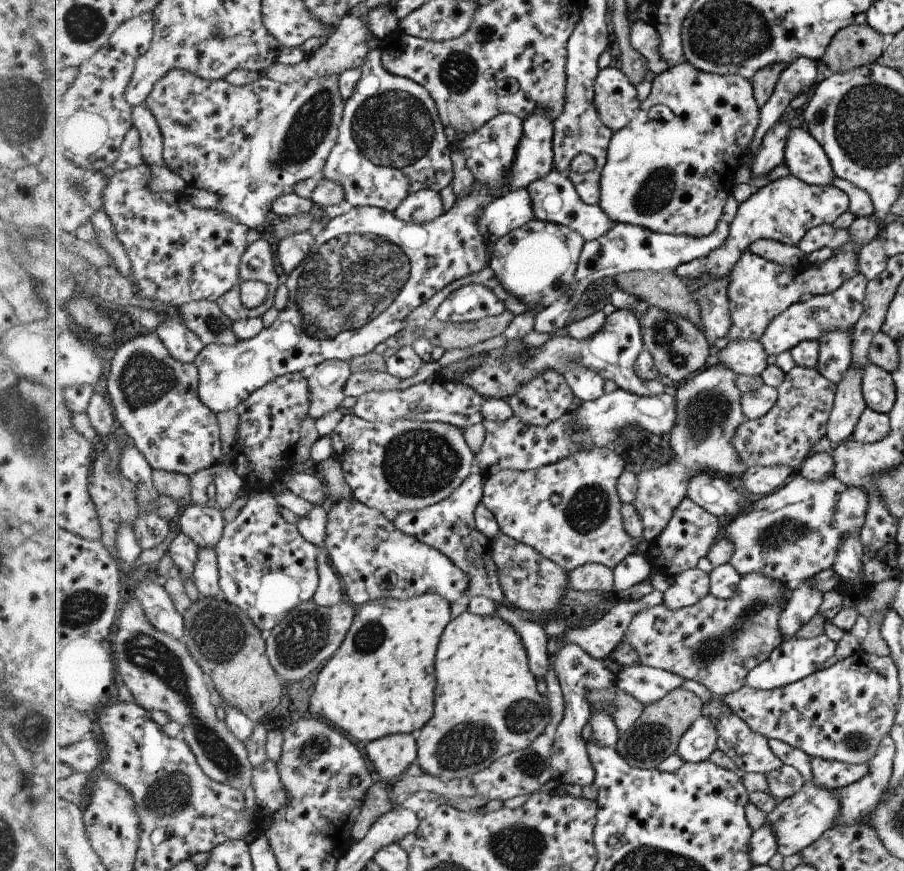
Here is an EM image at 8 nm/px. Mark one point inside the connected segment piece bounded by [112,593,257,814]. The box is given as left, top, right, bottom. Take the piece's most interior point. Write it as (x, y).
(162, 674)

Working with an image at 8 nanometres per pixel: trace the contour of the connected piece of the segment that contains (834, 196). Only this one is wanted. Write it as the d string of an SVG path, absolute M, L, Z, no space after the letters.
M792 174L785 178L771 181L766 186L754 192L747 202L740 204L738 214L731 219L730 236L719 250L711 252L707 258L699 258L683 264L675 272L683 280L719 280L725 276L731 277L733 268L741 254L750 251L757 240L773 239L787 246L799 246L801 240L814 227L823 224L833 224L848 210L847 196L833 186L815 186L800 180Z

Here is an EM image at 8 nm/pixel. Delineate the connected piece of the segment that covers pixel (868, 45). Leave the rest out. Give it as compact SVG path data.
M852 23L832 37L820 60L833 74L878 62L882 53L883 36L866 23Z

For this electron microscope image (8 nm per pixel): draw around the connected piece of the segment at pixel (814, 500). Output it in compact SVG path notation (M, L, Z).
M797 473L785 486L756 501L751 512L729 520L724 533L735 546L735 554L729 562L740 576L748 576L751 572L764 573L787 585L813 579L814 575L832 567L841 540L861 529L867 511L868 493L863 488L843 485L833 476L829 476L825 482L813 482Z

